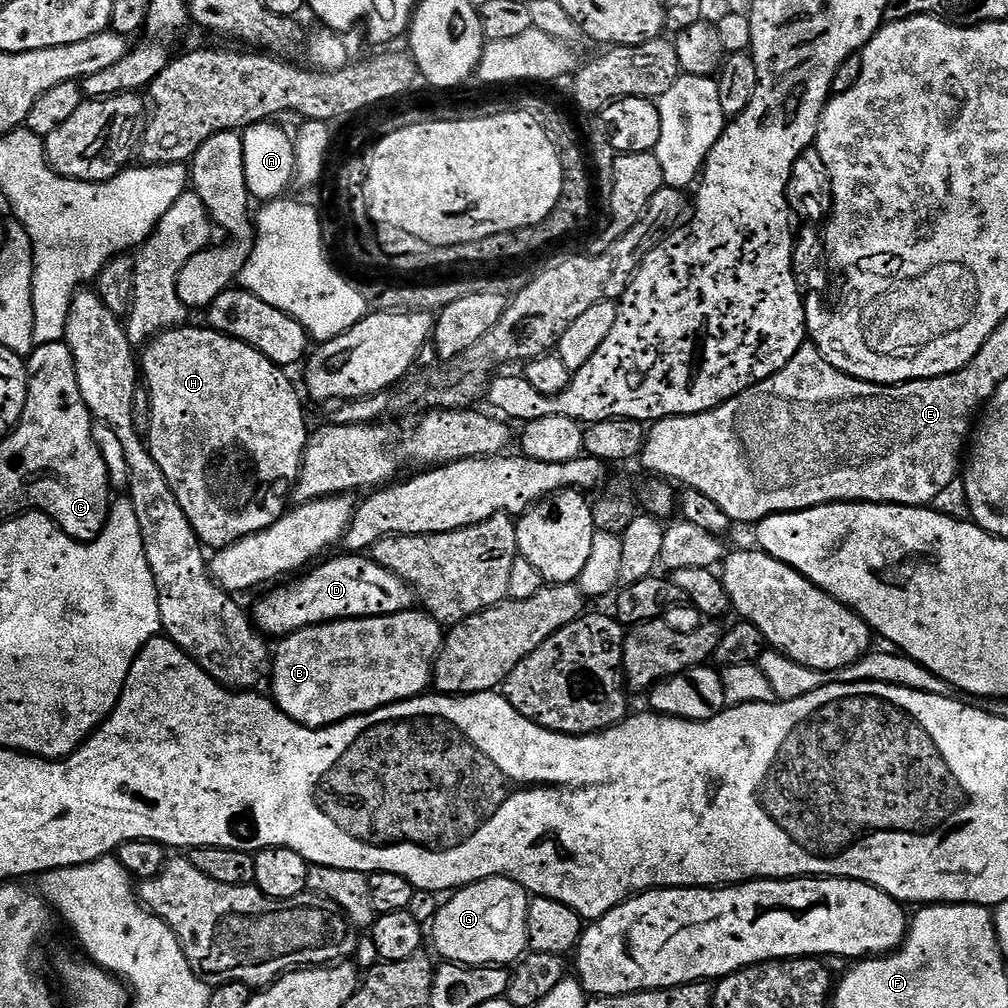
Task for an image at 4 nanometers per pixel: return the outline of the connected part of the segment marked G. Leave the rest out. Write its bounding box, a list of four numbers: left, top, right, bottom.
[430,876,530,968]

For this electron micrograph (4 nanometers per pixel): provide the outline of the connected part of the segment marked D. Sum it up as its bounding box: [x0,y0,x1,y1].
[255,555,414,638]

